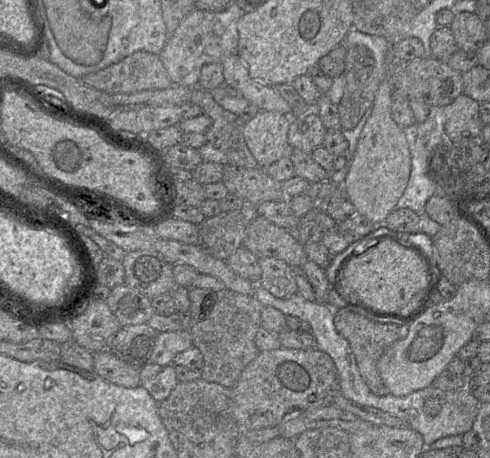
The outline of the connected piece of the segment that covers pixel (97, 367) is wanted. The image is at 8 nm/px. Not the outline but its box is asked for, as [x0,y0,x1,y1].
[93,349,141,388]

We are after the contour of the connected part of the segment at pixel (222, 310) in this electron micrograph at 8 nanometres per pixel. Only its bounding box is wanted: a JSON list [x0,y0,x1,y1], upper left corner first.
[191,289,263,388]

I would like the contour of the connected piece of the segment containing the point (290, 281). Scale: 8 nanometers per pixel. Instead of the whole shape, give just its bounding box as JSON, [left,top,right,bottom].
[259,258,297,299]

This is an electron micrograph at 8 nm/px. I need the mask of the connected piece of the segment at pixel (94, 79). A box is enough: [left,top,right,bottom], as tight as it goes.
[79,51,172,94]

